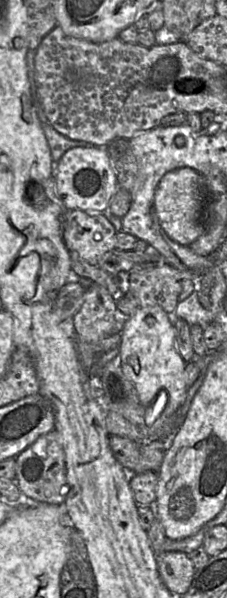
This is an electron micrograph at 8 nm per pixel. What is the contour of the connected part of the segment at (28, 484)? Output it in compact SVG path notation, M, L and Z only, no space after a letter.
M56 430L39 437L16 457L16 484L21 493L35 501L48 504L64 504L69 485L62 439Z

